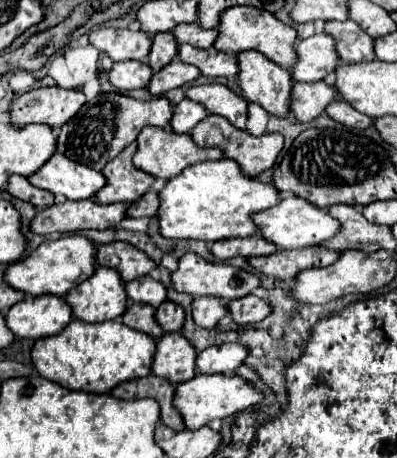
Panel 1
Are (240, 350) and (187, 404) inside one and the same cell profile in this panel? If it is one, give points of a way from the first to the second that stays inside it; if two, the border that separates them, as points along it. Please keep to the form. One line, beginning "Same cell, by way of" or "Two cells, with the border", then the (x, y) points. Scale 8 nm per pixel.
Two cells, with the border (198, 372), (202, 372), (205, 374), (235, 374)

